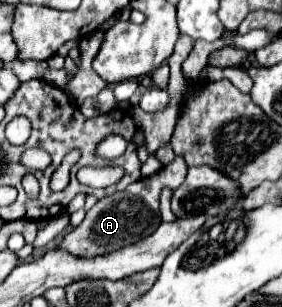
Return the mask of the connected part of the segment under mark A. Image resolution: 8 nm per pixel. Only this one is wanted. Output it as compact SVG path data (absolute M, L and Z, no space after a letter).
M177 156L171 164L163 166L155 176L141 178L129 184L125 192L115 192L113 196L101 198L87 212L85 220L65 234L65 238L57 244L57 250L65 250L79 258L93 258L93 256L103 256L107 252L115 252L117 248L135 244L137 240L143 240L145 236L149 236L149 232L153 232L153 228L161 224L161 214L159 214L161 188L169 186L171 190L175 190L177 186L183 184L185 176L187 176L187 164L185 160L181 160L181 156Z

